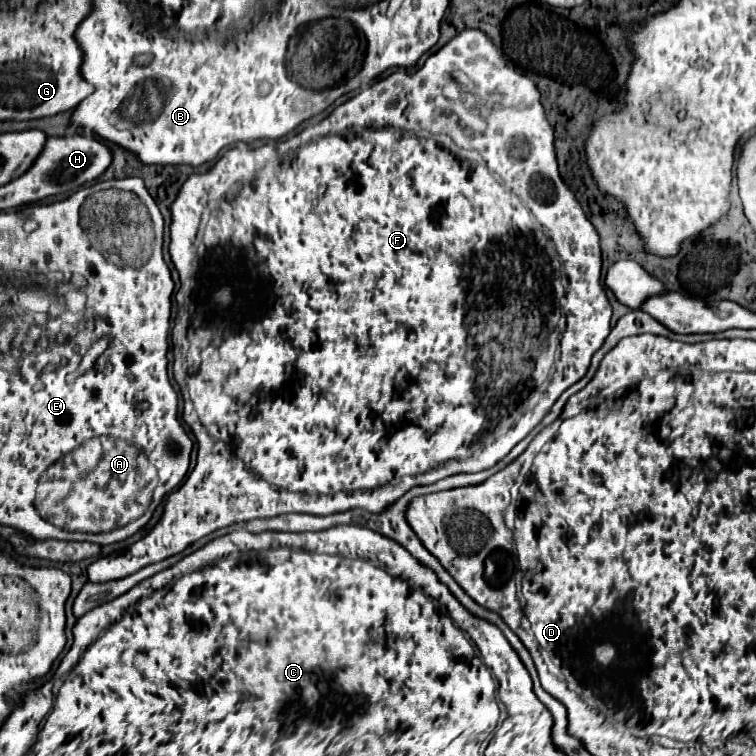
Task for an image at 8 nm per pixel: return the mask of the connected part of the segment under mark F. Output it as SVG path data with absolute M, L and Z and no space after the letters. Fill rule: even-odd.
M471 28L471 30L459 32L451 42L447 42L441 50L437 50L433 56L429 56L423 66L419 66L415 70L397 70L391 76L375 82L367 90L359 92L355 98L351 98L345 104L337 106L325 120L321 120L317 124L309 124L301 132L297 132L297 134L293 134L289 138L283 138L283 140L277 140L277 142L267 142L267 144L263 144L259 148L251 148L247 144L227 148L221 154L221 158L217 160L217 164L211 166L205 174L191 174L185 180L185 184L181 186L175 202L171 204L171 244L169 244L169 254L171 254L173 266L177 268L179 280L181 280L181 288L175 294L177 314L175 314L175 326L171 330L173 358L175 358L175 362L173 362L173 376L175 376L179 386L181 384L187 386L187 388L180 388L180 391L184 400L185 422L189 424L189 428L195 434L197 444L199 444L197 464L189 472L189 476L181 484L181 488L177 492L169 494L167 504L165 504L165 512L159 518L159 522L153 526L153 530L145 538L141 538L135 544L131 544L129 550L125 550L117 558L115 558L115 554L109 554L105 558L95 560L87 568L89 582L107 582L107 580L125 578L125 576L129 576L129 574L133 574L133 572L149 566L149 564L155 564L159 560L165 560L165 558L169 558L173 554L183 552L189 544L197 542L199 538L215 532L219 528L231 526L235 522L247 522L247 520L253 520L253 518L269 518L269 516L279 516L279 514L287 514L287 512L303 512L303 514L327 516L327 514L335 514L335 512L347 512L351 508L363 508L367 512L375 512L377 514L377 512L383 512L385 508L389 508L395 500L399 500L403 496L403 492L407 492L407 490L411 490L415 486L433 484L437 480L443 480L447 476L461 474L461 472L479 472L479 470L491 468L501 458L505 458L511 452L511 448L515 444L519 444L549 414L551 406L555 404L555 400L559 398L559 394L563 390L567 390L571 384L575 384L577 380L581 380L585 376L593 352L601 348L601 344L605 342L605 338L609 336L609 330L611 330L611 326L609 326L609 322L611 322L611 304L607 300L605 288L601 286L601 244L599 244L599 234L593 228L593 224L587 220L587 216L583 214L583 208L577 202L573 190L563 182L563 178L559 174L559 164L557 164L557 154L555 154L555 130L553 130L553 126L549 124L549 120L545 116L545 110L543 110L541 100L539 100L539 90L537 90L533 80L523 76L515 66L511 66L505 60L505 56L493 44L493 40L485 32L481 32L479 28ZM205 208L211 208L211 210L209 210L209 218L207 218L205 228L203 228L203 236L199 240L197 234L199 234L199 226L201 226ZM489 406L497 406L499 408L497 420L493 420L493 410L491 412L487 410Z

